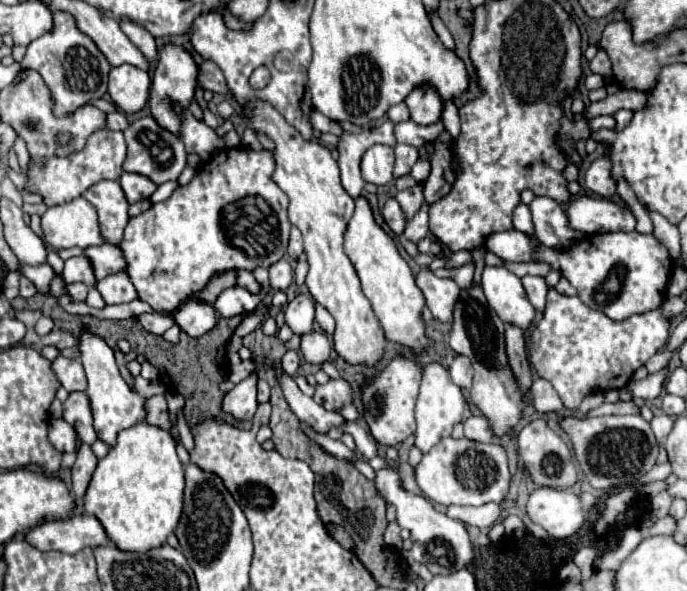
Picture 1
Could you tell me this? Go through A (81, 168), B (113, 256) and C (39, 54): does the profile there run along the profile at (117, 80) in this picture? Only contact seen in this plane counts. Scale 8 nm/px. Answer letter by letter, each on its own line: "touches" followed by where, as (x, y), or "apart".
A: apart
B: apart
C: touches (107, 79)

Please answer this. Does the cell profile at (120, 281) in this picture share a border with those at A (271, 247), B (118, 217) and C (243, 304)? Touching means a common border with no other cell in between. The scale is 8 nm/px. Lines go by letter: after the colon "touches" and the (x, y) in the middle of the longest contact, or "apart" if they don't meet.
A: touches (132, 283)
B: apart
C: apart

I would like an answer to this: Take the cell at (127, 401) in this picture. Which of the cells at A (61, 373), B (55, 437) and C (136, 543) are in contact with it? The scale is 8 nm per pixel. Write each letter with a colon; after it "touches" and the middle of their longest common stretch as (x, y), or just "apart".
A: touches (84, 374)
B: apart
C: touches (125, 428)

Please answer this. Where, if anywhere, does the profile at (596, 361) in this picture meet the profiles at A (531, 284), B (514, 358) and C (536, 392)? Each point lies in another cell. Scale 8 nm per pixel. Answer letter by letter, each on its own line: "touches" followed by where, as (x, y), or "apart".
A: touches (546, 299)
B: touches (528, 360)
C: touches (553, 388)

